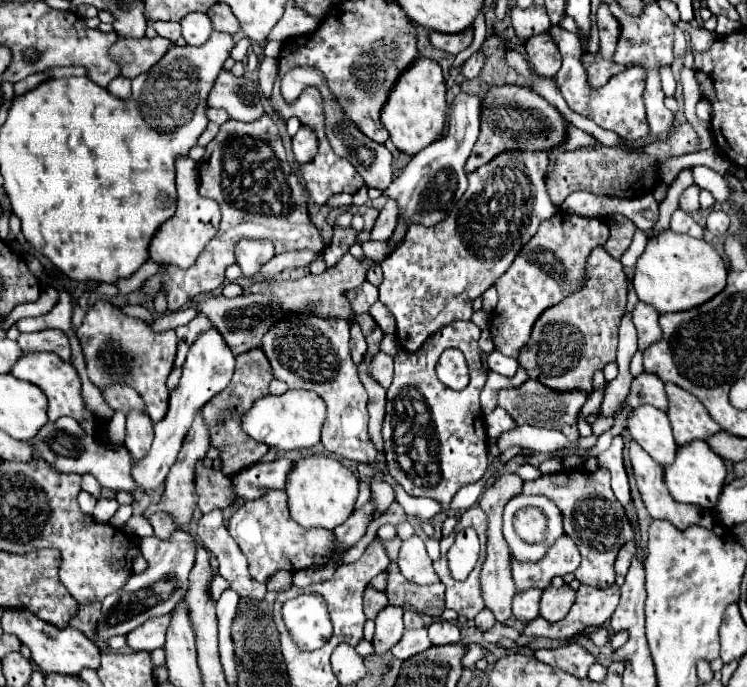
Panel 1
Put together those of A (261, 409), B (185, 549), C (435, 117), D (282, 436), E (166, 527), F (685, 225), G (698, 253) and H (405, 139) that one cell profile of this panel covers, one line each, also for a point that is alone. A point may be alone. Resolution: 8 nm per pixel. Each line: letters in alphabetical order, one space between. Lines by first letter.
A D
B
C H
E
F
G

